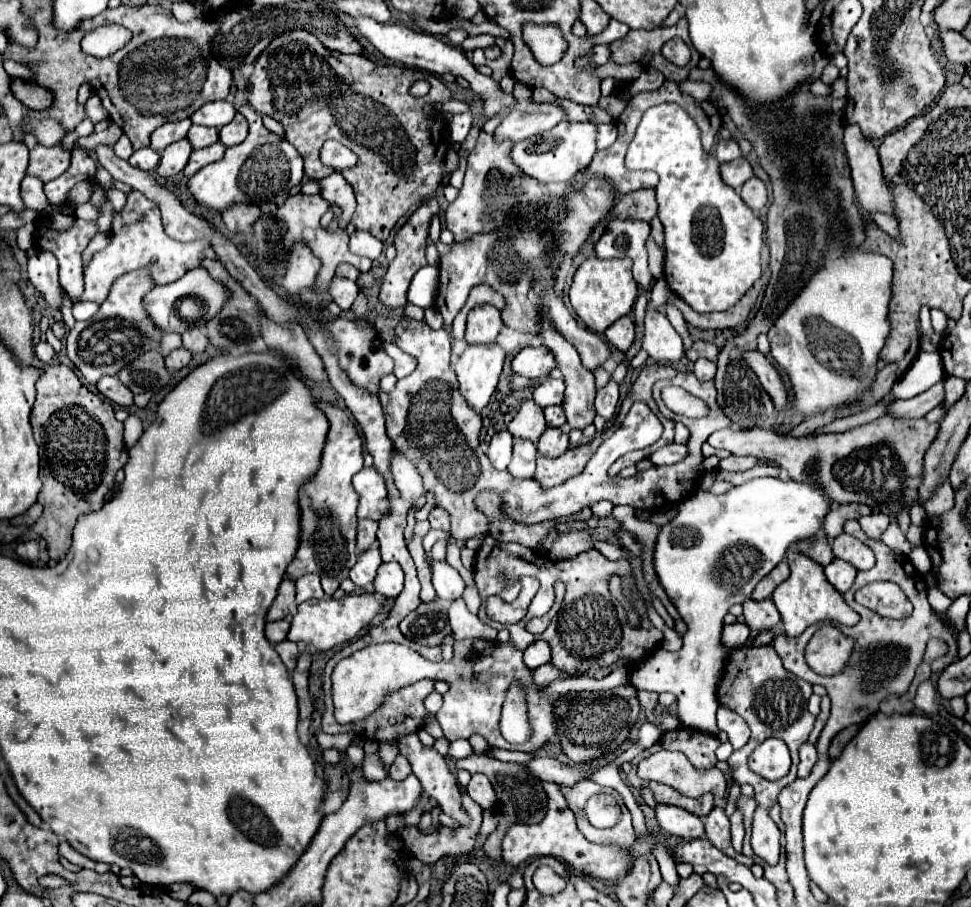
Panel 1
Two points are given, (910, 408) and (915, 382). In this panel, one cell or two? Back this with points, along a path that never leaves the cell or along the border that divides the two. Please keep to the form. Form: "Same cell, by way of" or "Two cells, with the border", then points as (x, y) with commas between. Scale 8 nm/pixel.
Two cells, with the border (892, 399), (911, 399), (916, 395), (924, 393), (924, 391), (928, 391), (930, 387), (933, 387), (934, 385), (943, 382)

